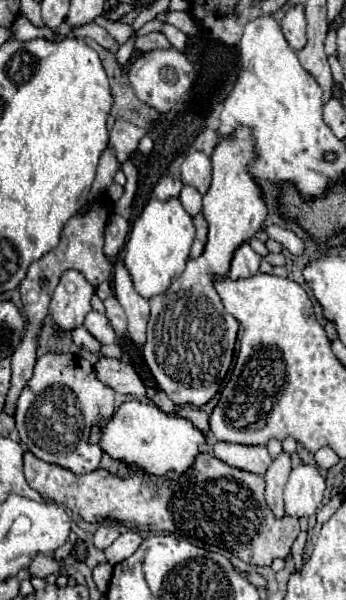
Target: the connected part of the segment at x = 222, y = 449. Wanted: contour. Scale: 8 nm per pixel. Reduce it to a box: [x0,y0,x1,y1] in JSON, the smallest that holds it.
[214,442,272,474]

